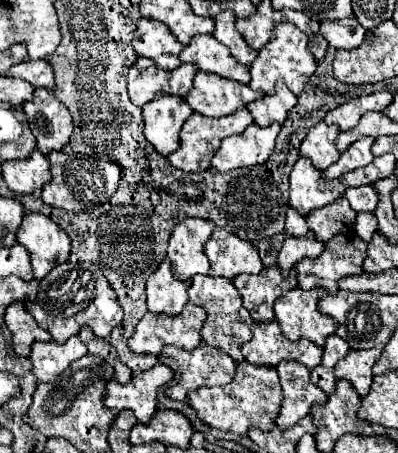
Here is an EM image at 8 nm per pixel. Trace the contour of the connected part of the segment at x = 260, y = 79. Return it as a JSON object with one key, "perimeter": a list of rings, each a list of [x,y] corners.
{"perimeter":[[[278,24],[274,30],[276,38],[268,42],[268,46],[264,46],[258,54],[258,58],[252,62],[252,88],[260,90],[264,94],[272,94],[274,92],[274,84],[278,82],[278,78],[282,78],[286,82],[286,86],[298,96],[308,78],[316,72],[316,58],[312,56],[312,52],[308,52],[308,36],[298,30],[292,24]]]}

